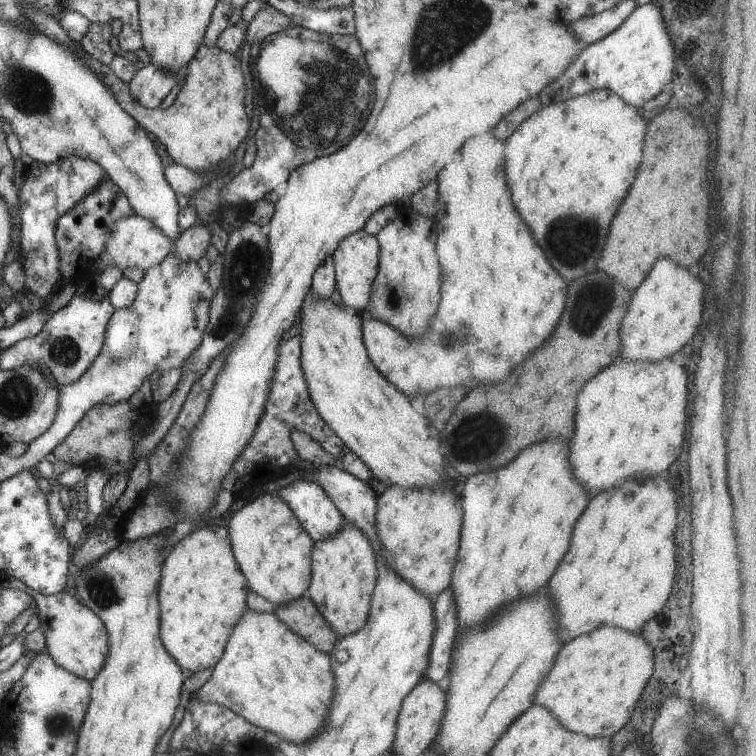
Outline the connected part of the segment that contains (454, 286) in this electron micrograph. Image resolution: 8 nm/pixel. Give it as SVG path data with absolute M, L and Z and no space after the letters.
M485 132L481 136L475 136L475 138L467 138L465 144L461 144L455 154L453 154L453 160L449 164L445 164L439 174L439 190L437 190L437 202L435 202L435 208L437 214L433 216L435 220L434 227L437 233L437 239L435 242L435 252L438 256L440 264L440 297L438 307L436 308L434 317L429 323L428 328L422 335L407 338L401 331L390 327L387 323L378 321L377 319L369 319L362 322L362 339L370 361L374 364L374 367L383 375L385 380L388 380L397 390L400 390L407 398L417 396L417 394L427 394L429 391L436 389L437 387L456 387L457 384L463 384L463 386L477 386L477 382L487 382L487 380L499 380L503 376L507 376L507 372L519 364L525 354L529 354L531 350L535 350L537 346L541 346L541 342L545 338L549 338L551 330L555 328L557 320L559 320L559 314L563 312L563 306L565 306L565 282L563 278L549 266L547 258L543 256L541 248L537 246L537 242L533 240L533 236L529 234L527 226L521 222L519 214L513 210L511 206L511 200L509 200L510 188L505 186L506 180L503 176L503 142L499 142L491 132Z

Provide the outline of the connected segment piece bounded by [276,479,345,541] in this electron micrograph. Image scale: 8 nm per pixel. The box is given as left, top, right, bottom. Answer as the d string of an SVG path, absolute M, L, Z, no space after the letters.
M293 481L276 492L312 541L324 541L336 535L344 525L342 514L325 491L315 482Z

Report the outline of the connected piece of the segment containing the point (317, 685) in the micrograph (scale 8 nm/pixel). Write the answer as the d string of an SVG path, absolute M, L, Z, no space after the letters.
M246 608L233 625L221 658L194 698L228 708L289 742L305 742L321 728L329 710L334 682L329 662L327 654L291 632L275 615Z

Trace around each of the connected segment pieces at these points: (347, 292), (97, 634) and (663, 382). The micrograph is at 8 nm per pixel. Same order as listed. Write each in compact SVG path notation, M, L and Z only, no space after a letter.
M362 228L343 237L332 252L335 287L339 292L340 301L353 312L363 310L368 303L372 282L377 272L378 254L376 236L367 234Z
M33 591L30 595L38 608L37 615L44 634L45 652L63 670L86 681L93 680L97 671L101 670L108 651L106 628L101 619L94 611L63 591L52 595Z
M671 357L655 362L617 360L581 388L569 464L586 491L611 488L627 476L653 476L679 456L687 404L685 376Z

